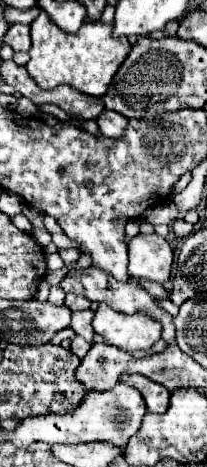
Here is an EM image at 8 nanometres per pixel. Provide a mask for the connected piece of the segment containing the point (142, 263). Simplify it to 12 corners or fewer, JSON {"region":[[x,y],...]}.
{"region":[[158,234],[128,242],[128,274],[166,282],[172,248]]}

